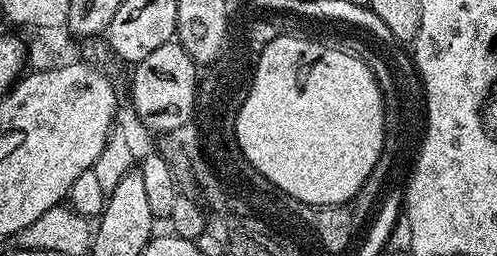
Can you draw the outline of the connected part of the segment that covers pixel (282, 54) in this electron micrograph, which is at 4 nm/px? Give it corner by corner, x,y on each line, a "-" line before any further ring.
289,38
274,39
261,52
254,66
251,76
251,86
241,104
239,115
235,122
235,142
240,146
241,152
248,158
253,166
265,178
281,192
296,198
310,206
331,206
336,208
343,202
349,201
365,184
374,166
379,162
383,154
383,144
386,140
386,112
382,92
378,82
374,78
374,72
355,55
338,51
337,48
325,42
310,42
309,40
295,40

